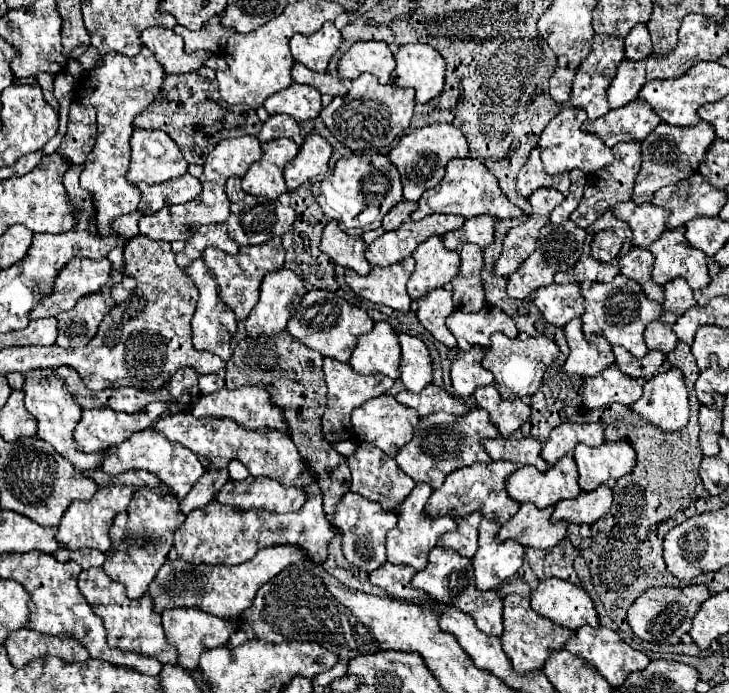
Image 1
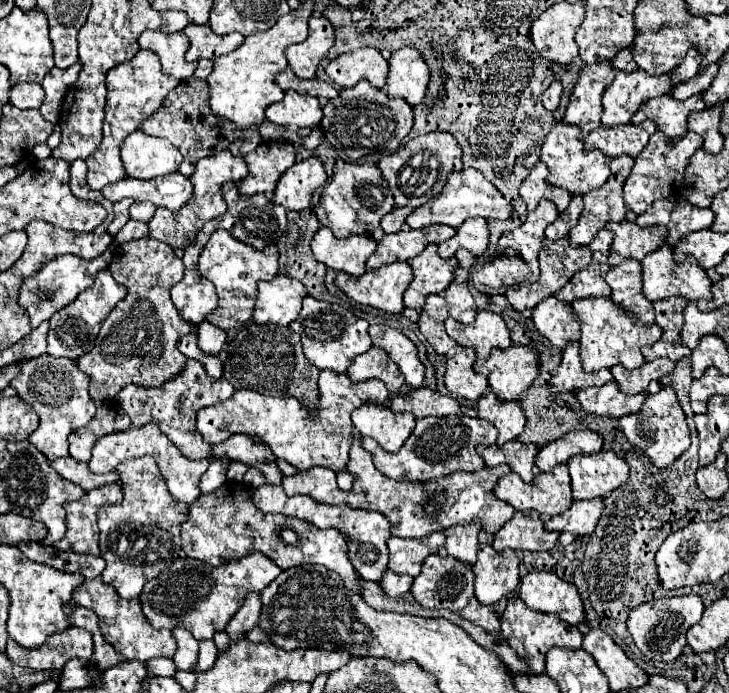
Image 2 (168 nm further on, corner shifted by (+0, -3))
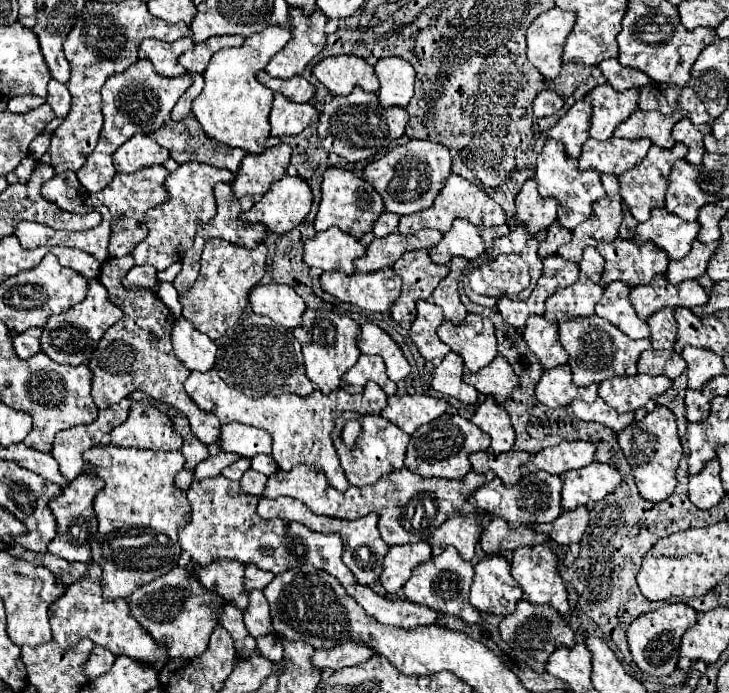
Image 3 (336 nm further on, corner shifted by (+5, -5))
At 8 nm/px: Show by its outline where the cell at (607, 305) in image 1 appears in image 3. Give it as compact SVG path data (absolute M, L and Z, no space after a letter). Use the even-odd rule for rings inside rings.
M591 315L581 319L567 319L559 325L559 337L569 353L569 367L573 371L573 383L587 387L591 383L601 383L611 377L637 375L637 357L651 347L649 339L629 339L623 331L613 327L609 321Z

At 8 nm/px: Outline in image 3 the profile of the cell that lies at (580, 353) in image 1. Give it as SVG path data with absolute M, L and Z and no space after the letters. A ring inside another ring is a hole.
M565 363L561 367L553 367L543 373L541 381L535 387L535 397L551 409L569 405L573 399L583 399L587 403L593 403L597 399L597 385L595 383L591 383L589 387L573 385L569 365Z

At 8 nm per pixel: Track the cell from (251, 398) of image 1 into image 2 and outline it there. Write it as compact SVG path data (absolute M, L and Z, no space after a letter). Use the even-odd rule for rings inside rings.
M322 371L320 379L318 379L318 413L317 417L310 417L308 408L301 405L294 397L264 397L256 391L236 391L230 399L222 401L222 403L214 403L210 407L204 407L198 411L198 431L202 435L202 439L206 443L222 443L228 437L236 435L236 433L246 433L246 435L258 435L264 439L264 443L268 443L268 447L272 449L272 453L280 459L286 459L290 465L294 465L298 471L308 471L310 467L322 465L328 467L332 471L346 471L346 463L348 463L348 449L350 449L350 429L352 429L352 421L350 421L350 413L364 405L364 403L376 403L376 405L384 405L390 399L388 389L384 387L382 381L378 379L370 379L364 383L352 383L348 375L336 375L334 371Z

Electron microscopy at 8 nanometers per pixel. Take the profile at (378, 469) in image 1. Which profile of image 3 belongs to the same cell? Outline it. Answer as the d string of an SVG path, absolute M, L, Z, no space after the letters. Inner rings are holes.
M299 465L291 471L277 471L275 475L271 475L263 495L267 499L277 499L281 495L287 495L287 497L303 501L317 515L331 515L337 519L357 519L367 513L377 513L383 541L387 545L405 545L405 543L415 543L415 541L427 541L429 535L441 523L445 523L445 519L449 519L449 515L475 513L479 517L481 527L485 529L491 523L493 515L485 511L477 511L477 509L465 509L465 505L469 503L467 497L479 487L483 487L493 477L495 477L493 471L487 471L487 473L471 471L463 479L457 479L457 481L439 479L439 477L423 479L403 467L389 475L383 475L375 485L367 485L361 489L349 487L345 493L341 493L333 489L331 485L327 485L323 471L307 467L307 465Z

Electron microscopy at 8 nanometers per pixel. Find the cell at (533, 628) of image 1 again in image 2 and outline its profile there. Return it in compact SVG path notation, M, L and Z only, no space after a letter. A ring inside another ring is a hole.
M510 597L502 615L502 635L510 641L510 647L530 665L534 675L544 673L544 657L552 647L564 649L580 649L582 647L582 631L566 621L562 621L554 613L538 613L526 607L520 597Z

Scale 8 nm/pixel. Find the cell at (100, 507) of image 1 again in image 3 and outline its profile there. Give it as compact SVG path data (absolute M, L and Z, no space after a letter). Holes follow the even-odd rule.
M79 475L63 489L63 495L49 503L57 519L57 537L49 543L49 551L67 561L91 561L91 539L97 535L97 519L93 513L93 497L101 491L103 483L99 477Z

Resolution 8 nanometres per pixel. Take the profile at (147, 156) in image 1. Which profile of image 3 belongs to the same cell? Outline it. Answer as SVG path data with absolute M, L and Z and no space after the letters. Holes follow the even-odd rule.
M137 133L115 151L113 165L117 173L135 173L143 167L163 165L167 159L169 159L169 151L157 145L151 135Z

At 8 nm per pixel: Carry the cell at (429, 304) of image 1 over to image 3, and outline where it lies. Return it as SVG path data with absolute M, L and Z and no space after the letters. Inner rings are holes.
M421 299L421 303L417 303L417 319L411 323L409 335L411 335L413 343L417 345L419 353L427 361L443 359L451 351L435 333L435 329L441 325L441 321L443 321L443 313L435 303L431 303L427 299Z

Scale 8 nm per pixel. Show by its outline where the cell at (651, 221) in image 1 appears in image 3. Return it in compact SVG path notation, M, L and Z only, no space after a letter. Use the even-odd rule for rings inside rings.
M613 239L609 243L597 243L597 251L605 259L605 271L601 275L601 287L611 281L623 281L627 285L649 283L653 275L665 273L669 257L653 243L637 245L633 239Z

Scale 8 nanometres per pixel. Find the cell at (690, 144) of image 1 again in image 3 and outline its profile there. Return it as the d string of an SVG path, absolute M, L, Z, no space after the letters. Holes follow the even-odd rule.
M675 143L675 147L671 149L661 149L657 145L653 145L647 153L647 157L633 169L625 171L625 175L619 175L619 183L621 183L621 197L625 201L625 205L629 207L631 215L637 221L647 221L651 209L655 207L663 207L665 205L665 191L667 191L667 179L669 179L669 169L673 167L675 161L683 159L687 155L687 147L683 143Z

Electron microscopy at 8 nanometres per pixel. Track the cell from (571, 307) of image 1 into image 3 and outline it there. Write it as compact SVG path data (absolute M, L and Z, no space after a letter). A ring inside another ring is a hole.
M531 315L523 331L529 349L537 355L537 359L541 359L545 369L563 365L569 359L569 353L565 351L565 347L561 347L561 341L557 339L557 331L559 325L549 323L543 315Z

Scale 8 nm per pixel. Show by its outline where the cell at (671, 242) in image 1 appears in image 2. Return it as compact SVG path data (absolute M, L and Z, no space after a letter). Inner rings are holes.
M662 245L662 249L658 249L658 253L650 253L650 257L644 257L642 263L642 291L644 297L654 303L660 299L668 299L668 297L684 297L684 299L710 299L710 287L712 281L708 279L704 269L698 269L698 265L694 265L694 261L686 261L686 265L678 265L674 261L674 249L670 245Z

